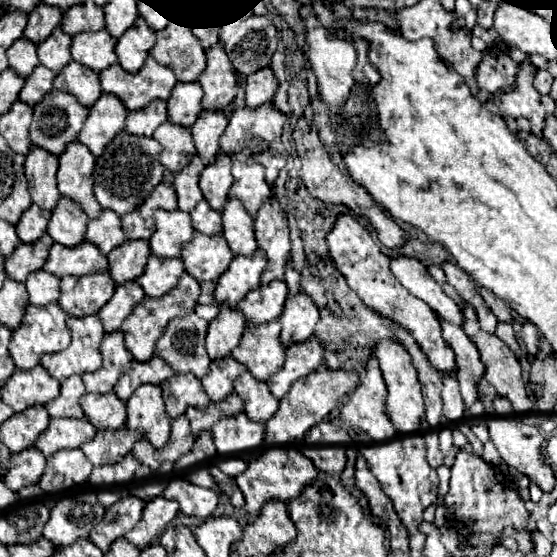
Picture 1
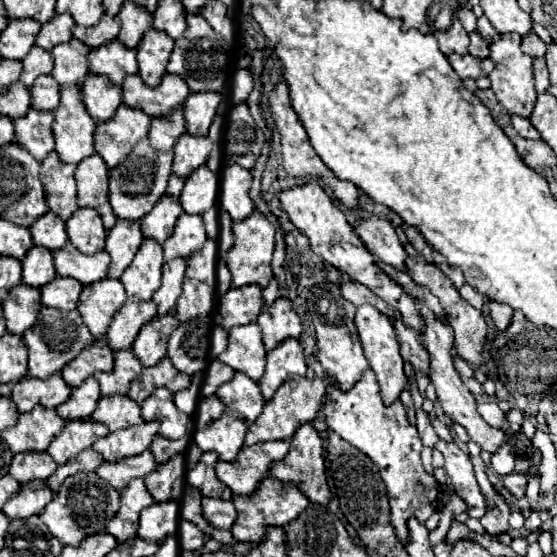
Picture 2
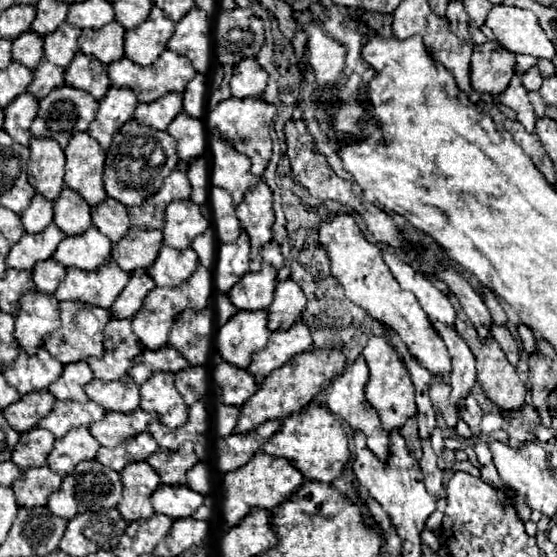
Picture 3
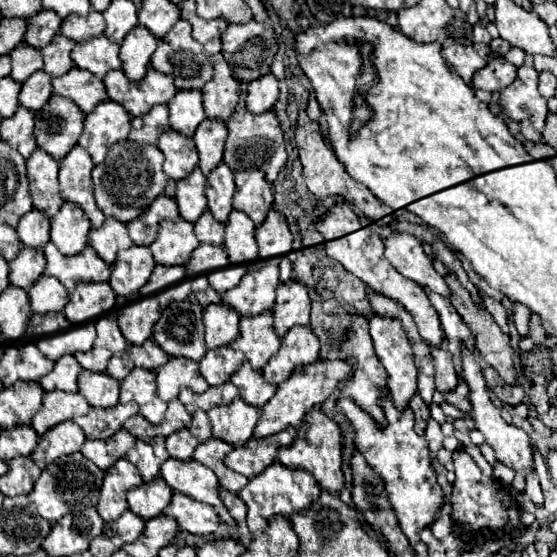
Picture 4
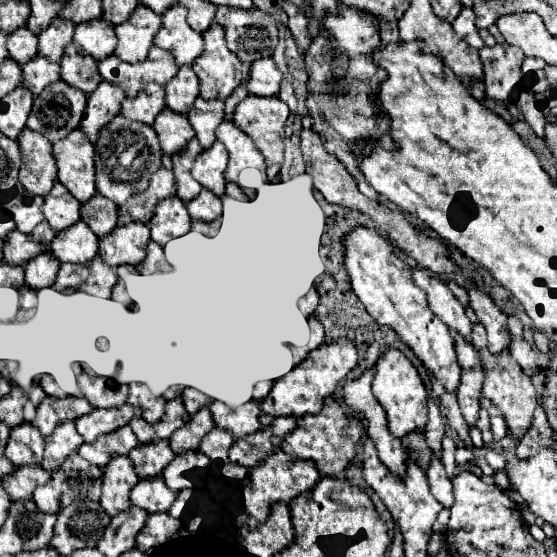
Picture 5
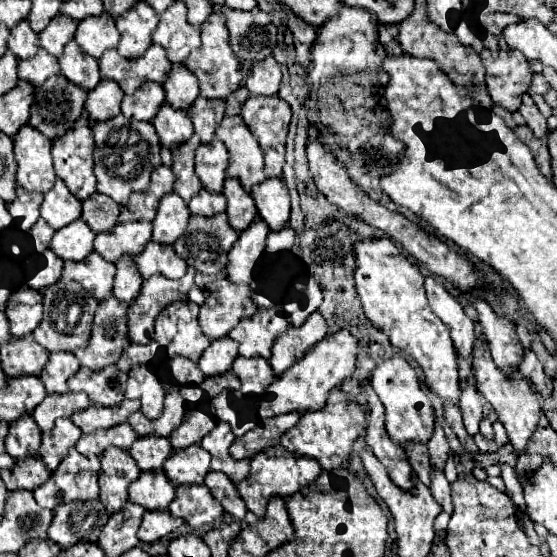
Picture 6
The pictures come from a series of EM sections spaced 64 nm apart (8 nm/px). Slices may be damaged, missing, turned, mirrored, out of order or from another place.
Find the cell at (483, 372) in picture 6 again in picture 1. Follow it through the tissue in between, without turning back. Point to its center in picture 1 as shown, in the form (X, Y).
(503, 370)

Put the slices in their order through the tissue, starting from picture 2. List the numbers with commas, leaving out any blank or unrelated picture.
2, 4, 1, 3, 5, 6

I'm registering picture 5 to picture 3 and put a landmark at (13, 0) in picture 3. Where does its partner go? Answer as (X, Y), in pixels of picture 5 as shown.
(7, 0)

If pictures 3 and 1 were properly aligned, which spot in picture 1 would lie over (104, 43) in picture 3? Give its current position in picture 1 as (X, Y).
(95, 45)

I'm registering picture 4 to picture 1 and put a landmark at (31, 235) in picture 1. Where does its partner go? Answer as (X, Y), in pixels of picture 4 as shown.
(33, 236)

